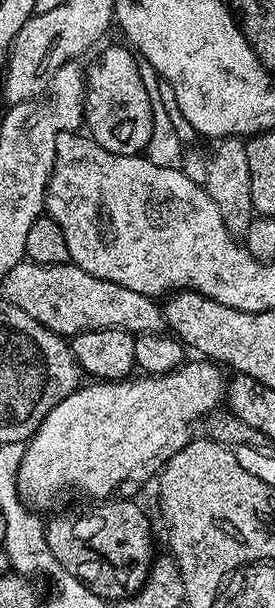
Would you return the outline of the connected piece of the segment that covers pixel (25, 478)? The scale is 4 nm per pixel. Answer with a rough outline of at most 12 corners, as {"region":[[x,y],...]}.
{"region":[[205,358],[86,382],[26,444],[34,510],[134,498],[224,400]]}

